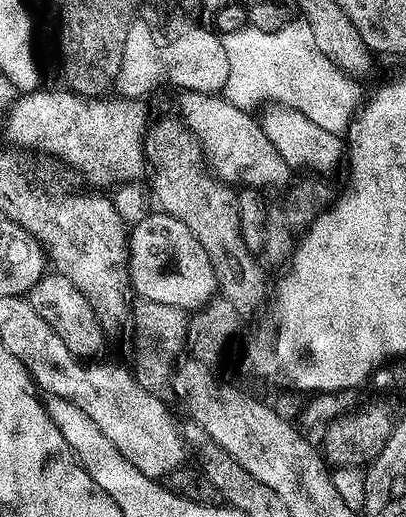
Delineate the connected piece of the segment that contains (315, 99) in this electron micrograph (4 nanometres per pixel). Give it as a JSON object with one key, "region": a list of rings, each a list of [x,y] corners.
{"region":[[[294,18],[274,33],[262,32],[261,29],[245,25],[223,35],[222,43],[228,64],[228,76],[222,89],[222,96],[227,101],[231,98],[257,98],[261,104],[277,102],[277,107],[297,110],[302,112],[302,116],[312,117],[318,128],[326,128],[326,132],[331,134],[343,135],[352,125],[358,110],[358,88],[353,83],[355,81],[319,52],[314,42],[314,34],[304,19]]]}

